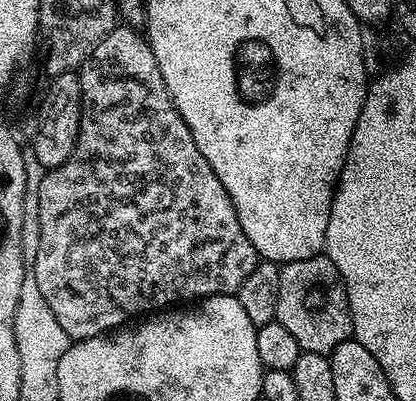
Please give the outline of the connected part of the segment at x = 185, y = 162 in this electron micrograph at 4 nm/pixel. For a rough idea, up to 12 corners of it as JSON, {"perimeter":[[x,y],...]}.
{"perimeter":[[149,40],[83,61],[40,182],[71,341],[237,293],[260,262]]}

